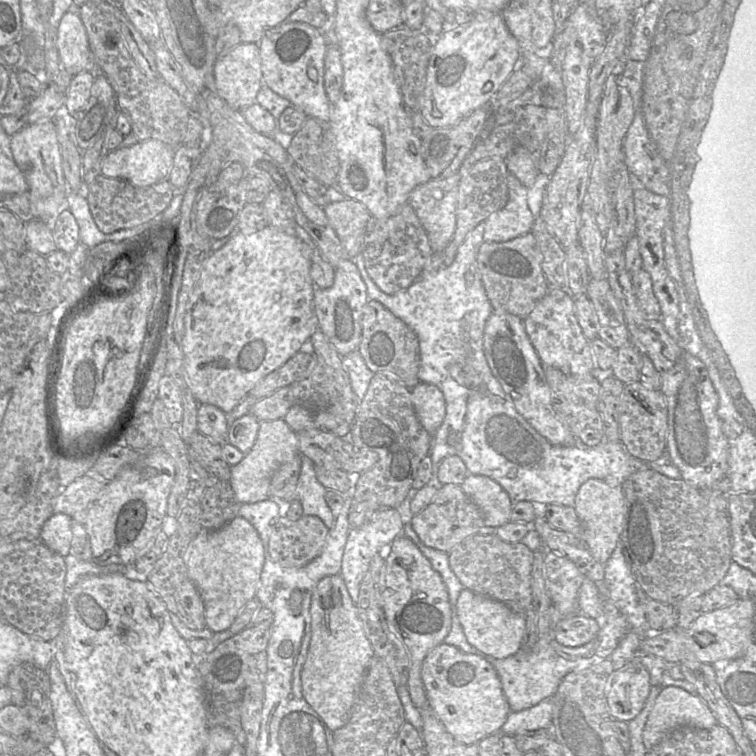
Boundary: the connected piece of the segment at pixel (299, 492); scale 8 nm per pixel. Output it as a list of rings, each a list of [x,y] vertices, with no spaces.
[[[305,456],[301,457],[301,470],[294,492],[285,499],[273,499],[282,503],[298,500],[305,516],[317,516],[330,529],[334,515],[327,505],[327,489],[319,482],[314,463]]]

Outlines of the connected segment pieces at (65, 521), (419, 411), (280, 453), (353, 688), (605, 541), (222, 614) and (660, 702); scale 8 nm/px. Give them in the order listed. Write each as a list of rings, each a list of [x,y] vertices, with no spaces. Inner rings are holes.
[[[62,513],[53,514],[43,524],[39,540],[63,558],[68,556],[72,540],[71,523],[70,516]]]
[[[419,382],[410,389],[417,418],[430,434],[435,434],[445,417],[443,392],[434,384]]]
[[[284,419],[260,421],[258,435],[252,449],[230,468],[229,484],[235,498],[242,504],[256,503],[270,498],[269,488],[273,474],[299,453],[298,437]]]
[[[340,574],[326,576],[318,582],[311,596],[310,615],[311,640],[301,672],[302,693],[333,732],[347,723],[366,670],[375,655]]]
[[[590,478],[579,487],[573,507],[583,527],[584,545],[597,561],[604,564],[619,542],[624,526],[625,501],[622,487],[610,486],[603,480]]]
[[[242,517],[234,518],[218,530],[202,530],[190,542],[184,562],[204,603],[206,628],[213,633],[230,628],[247,602],[256,597],[264,561],[258,532]]]
[[[675,686],[664,687],[644,726],[643,744],[649,751],[678,727],[709,729],[717,723],[714,714],[698,694],[691,694]]]

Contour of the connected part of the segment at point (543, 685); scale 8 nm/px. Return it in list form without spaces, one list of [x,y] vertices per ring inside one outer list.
[[[410,523],[404,526],[402,534],[409,538],[429,560],[433,569],[440,574],[447,589],[451,606],[451,629],[443,643],[455,646],[465,653],[478,655],[494,666],[500,678],[502,690],[511,712],[518,712],[530,708],[543,699],[553,696],[561,680],[569,672],[585,668],[602,659],[609,658],[621,638],[630,631],[627,619],[619,612],[613,611],[609,612],[601,621],[601,627],[596,637],[584,645],[578,647],[564,646],[558,643],[552,634],[543,635],[531,649],[523,649],[521,647],[511,656],[496,659],[472,646],[465,637],[457,616],[457,600],[464,586],[450,568],[448,553],[424,545]]]

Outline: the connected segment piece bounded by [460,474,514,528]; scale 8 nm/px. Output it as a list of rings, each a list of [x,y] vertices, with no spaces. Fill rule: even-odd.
[[[468,474],[460,487],[480,509],[485,526],[497,528],[511,521],[514,502],[496,481],[487,476]]]

